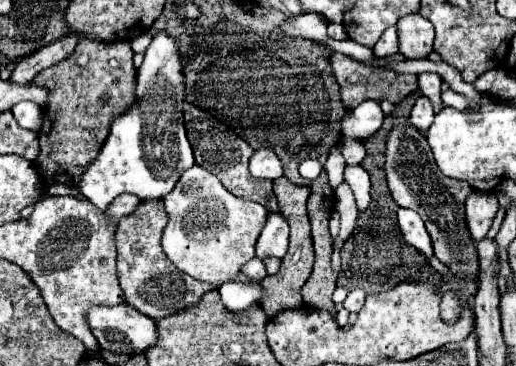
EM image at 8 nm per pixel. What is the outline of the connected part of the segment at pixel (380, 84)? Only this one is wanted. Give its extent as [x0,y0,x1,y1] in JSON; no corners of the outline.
[329,53,417,109]

